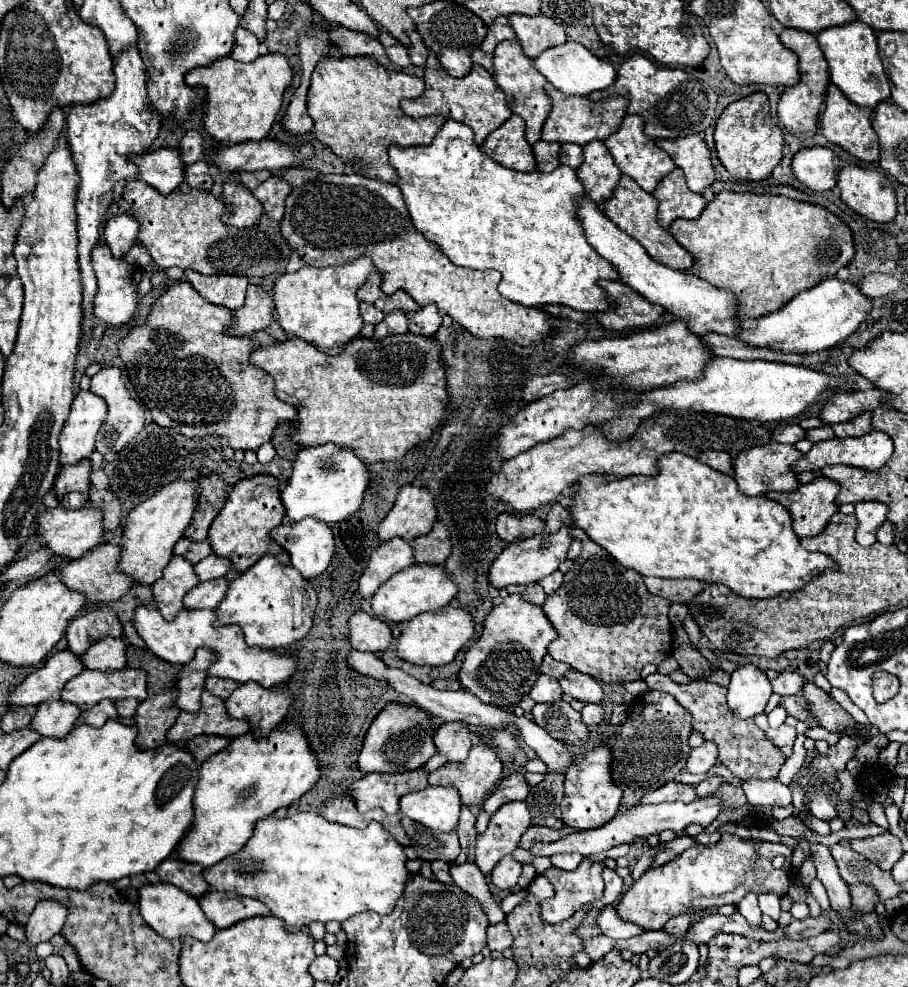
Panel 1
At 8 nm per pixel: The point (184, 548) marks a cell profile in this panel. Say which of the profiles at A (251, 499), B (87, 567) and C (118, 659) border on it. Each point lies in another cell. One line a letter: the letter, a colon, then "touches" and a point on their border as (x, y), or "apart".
A: touches (211, 545)
B: apart
C: apart

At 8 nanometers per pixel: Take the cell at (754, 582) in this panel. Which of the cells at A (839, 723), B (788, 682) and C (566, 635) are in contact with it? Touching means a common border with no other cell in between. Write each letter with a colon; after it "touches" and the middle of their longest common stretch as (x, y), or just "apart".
A: apart
B: apart
C: touches (601, 546)

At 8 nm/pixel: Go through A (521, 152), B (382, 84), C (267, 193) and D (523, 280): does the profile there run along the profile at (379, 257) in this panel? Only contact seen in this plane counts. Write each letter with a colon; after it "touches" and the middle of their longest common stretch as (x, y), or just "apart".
A: apart
B: touches (372, 178)
C: touches (284, 204)
D: touches (456, 264)

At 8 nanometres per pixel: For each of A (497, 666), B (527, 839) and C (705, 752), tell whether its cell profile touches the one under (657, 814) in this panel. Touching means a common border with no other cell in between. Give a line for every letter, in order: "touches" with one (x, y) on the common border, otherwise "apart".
A: apart
B: touches (564, 836)
C: apart

